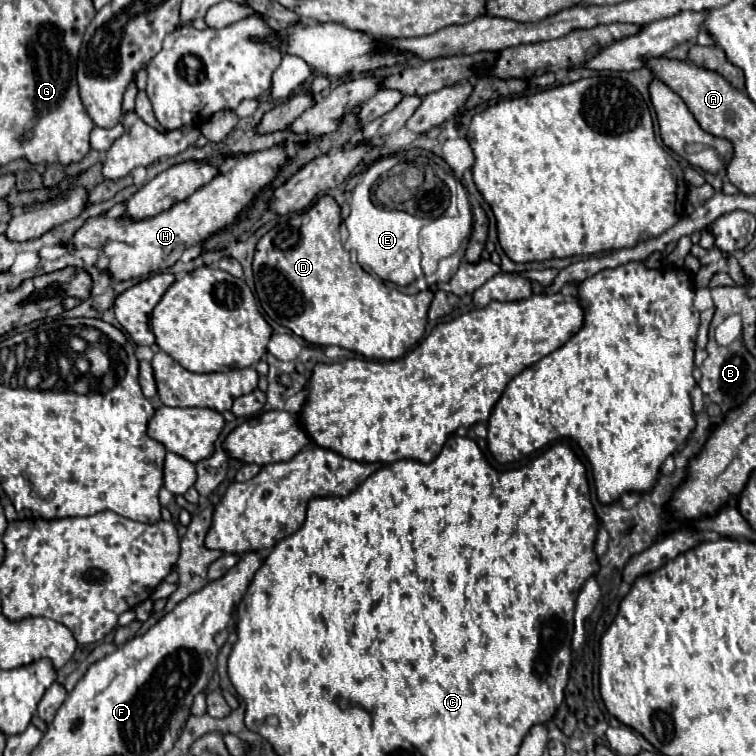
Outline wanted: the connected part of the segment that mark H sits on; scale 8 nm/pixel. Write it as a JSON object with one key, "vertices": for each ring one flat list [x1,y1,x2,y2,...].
{"vertices":[[275,146,269,150,243,156,235,162,233,170,225,174,217,174,211,182,201,186,187,200,173,204,169,210,149,220,131,222,127,218,103,218,103,216,89,218,75,232,67,248,79,250,83,246,99,246,109,260,105,272,119,282,131,278,143,278,153,272,163,272,181,258,185,248,199,244,217,230,225,228,227,224,233,224,240,212,252,204,259,190,275,178,277,170,283,164,285,164,283,146]]}

